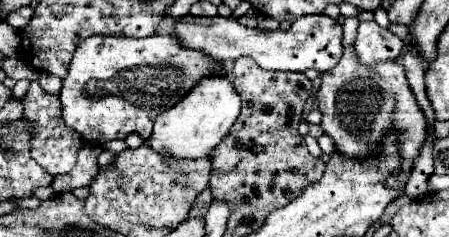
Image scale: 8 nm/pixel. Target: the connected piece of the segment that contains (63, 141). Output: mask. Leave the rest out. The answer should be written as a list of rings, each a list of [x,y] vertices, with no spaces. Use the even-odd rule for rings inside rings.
[[[34,80],[30,84],[30,90],[28,90],[26,98],[24,98],[22,120],[34,124],[34,128],[30,130],[30,154],[32,154],[32,158],[50,176],[68,174],[76,164],[76,156],[78,156],[78,150],[84,146],[84,140],[80,138],[80,134],[76,134],[74,130],[68,130],[68,126],[64,126],[62,112],[60,112],[60,98],[56,94],[44,92],[40,88],[40,84]]]

